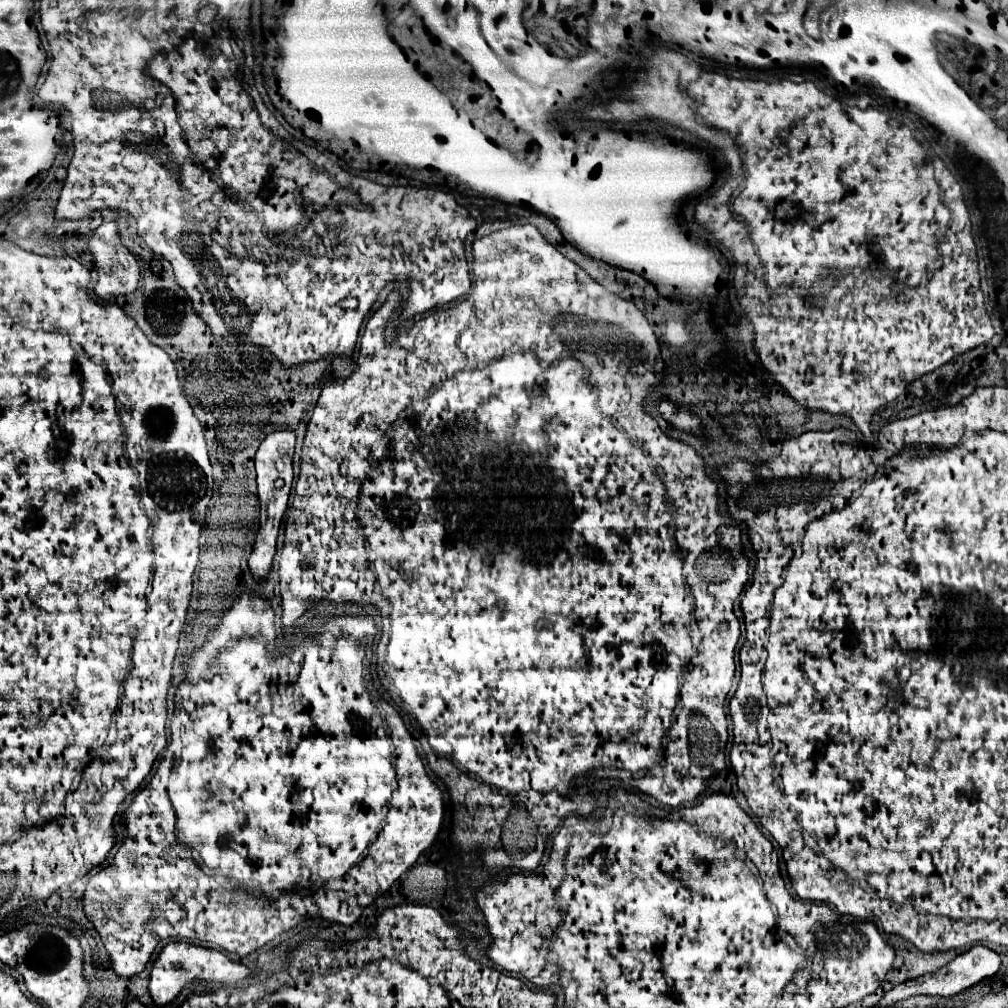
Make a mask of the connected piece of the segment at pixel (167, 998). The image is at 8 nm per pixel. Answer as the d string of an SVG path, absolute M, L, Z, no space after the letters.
M171 942L161 950L159 958L153 964L149 992L151 992L151 998L155 1000L155 1004L165 1006L165 1004L173 1002L195 980L235 986L235 984L245 982L253 974L255 974L253 968L249 968L241 962L233 962L227 954L223 954L219 950L209 950L209 948L201 948L201 946L193 946L193 944L185 944L185 942Z

